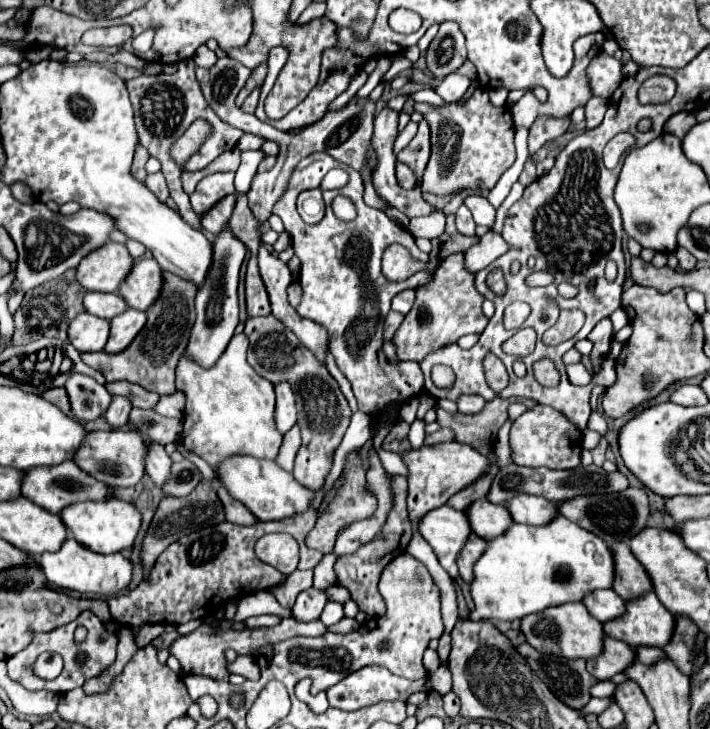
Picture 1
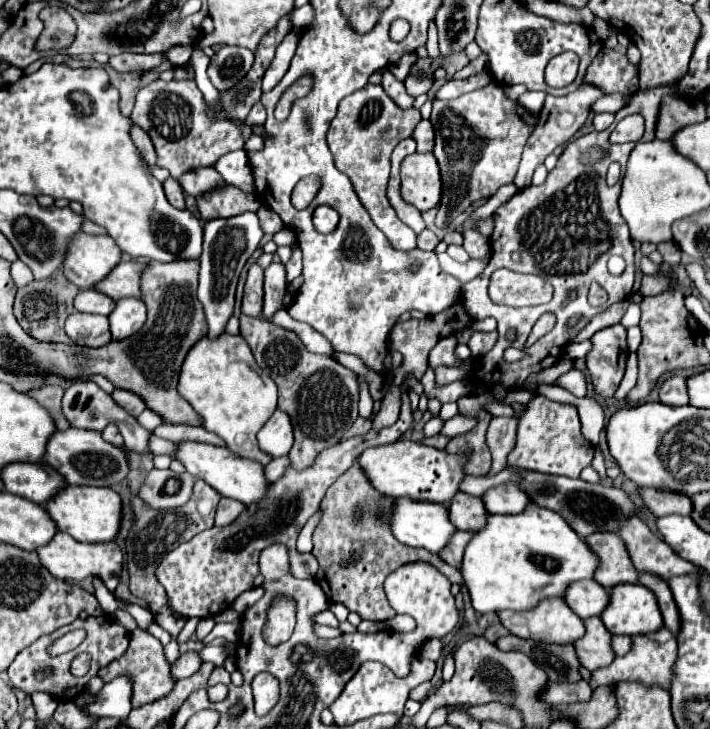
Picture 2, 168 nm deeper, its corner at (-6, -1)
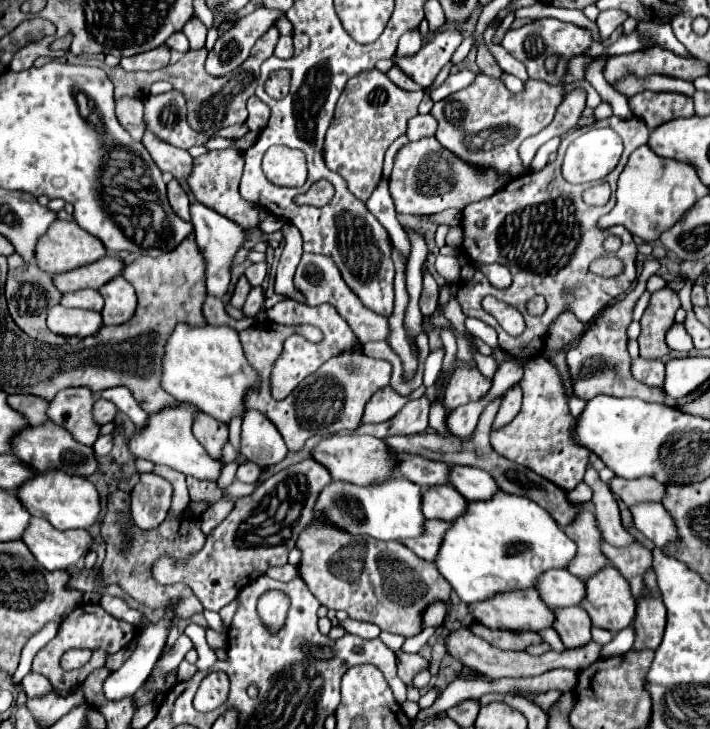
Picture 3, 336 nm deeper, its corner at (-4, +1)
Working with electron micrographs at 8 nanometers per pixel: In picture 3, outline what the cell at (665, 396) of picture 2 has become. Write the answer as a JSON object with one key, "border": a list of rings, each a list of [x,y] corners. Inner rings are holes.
{"border":[[[637,358],[637,360],[633,360],[631,372],[633,372],[635,380],[639,380],[639,382],[643,382],[647,386],[663,388],[665,364],[661,360],[643,360],[643,358]]]}

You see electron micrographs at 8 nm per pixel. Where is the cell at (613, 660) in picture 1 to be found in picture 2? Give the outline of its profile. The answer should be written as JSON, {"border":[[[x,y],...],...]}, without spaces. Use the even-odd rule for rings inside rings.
{"border":[[[587,618],[583,622],[585,622],[585,634],[579,638],[579,642],[573,642],[577,658],[581,658],[581,664],[587,670],[609,666],[615,658],[611,648],[611,634],[605,630],[601,618]]]}

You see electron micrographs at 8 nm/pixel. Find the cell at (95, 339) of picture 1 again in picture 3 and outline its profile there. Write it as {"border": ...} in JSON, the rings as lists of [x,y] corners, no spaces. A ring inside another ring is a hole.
{"border":[[[61,304],[53,306],[49,310],[47,326],[51,332],[61,334],[61,336],[77,336],[77,338],[87,338],[95,336],[99,328],[103,326],[103,316],[101,312],[91,312],[91,310],[75,310],[75,308],[65,308]]]}

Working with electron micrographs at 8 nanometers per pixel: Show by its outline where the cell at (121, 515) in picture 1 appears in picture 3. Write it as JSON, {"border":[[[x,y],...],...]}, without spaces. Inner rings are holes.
{"border":[[[65,472],[35,474],[35,478],[31,478],[17,490],[17,496],[35,518],[49,520],[57,530],[73,530],[73,528],[89,530],[101,514],[101,500],[97,488],[87,478],[67,476]]]}

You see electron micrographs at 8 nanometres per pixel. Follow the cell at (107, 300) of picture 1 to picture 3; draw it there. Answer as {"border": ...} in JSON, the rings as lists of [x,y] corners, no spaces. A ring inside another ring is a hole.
{"border":[[[79,290],[63,294],[61,304],[67,308],[85,308],[85,310],[103,310],[103,296],[97,290]]]}

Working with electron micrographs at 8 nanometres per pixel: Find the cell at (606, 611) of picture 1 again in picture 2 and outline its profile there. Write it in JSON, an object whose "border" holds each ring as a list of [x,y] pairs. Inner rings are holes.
{"border":[[[581,580],[573,582],[573,586],[565,590],[563,600],[579,618],[591,618],[599,616],[605,610],[609,604],[609,594],[595,580]]]}

